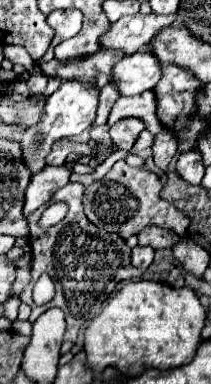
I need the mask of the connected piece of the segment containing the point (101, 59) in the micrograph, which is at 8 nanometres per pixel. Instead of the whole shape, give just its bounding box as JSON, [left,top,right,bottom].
[41,49,127,87]

